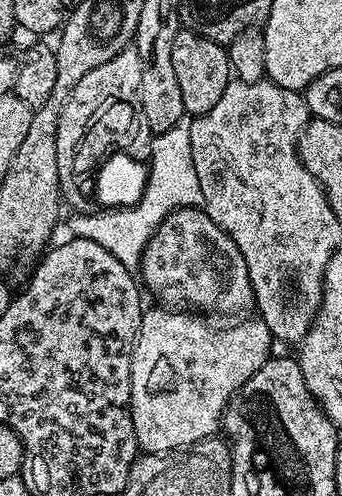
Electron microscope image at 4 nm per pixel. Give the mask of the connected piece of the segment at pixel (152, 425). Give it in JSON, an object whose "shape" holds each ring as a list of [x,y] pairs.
{"shape":[[[156,306],[142,314],[133,346],[129,416],[133,418],[137,446],[142,452],[172,453],[218,434],[229,398],[270,359],[272,351],[269,350],[275,346],[275,340],[260,317],[242,318],[237,321],[242,323],[234,327],[212,327],[205,320],[208,318],[200,314]]]}

